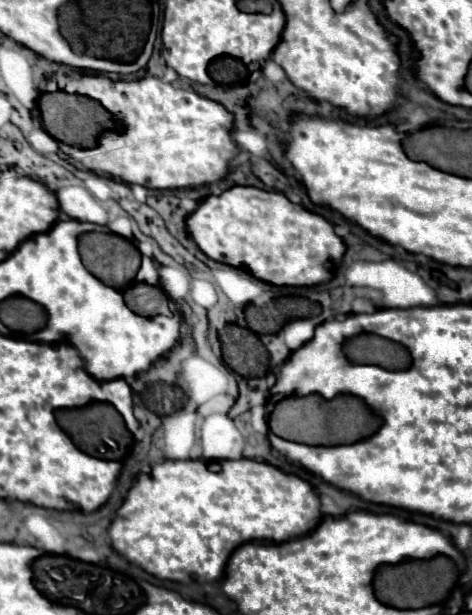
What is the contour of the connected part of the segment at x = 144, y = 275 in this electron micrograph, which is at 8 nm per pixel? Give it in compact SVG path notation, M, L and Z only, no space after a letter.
M142 256L142 266L138 270L138 278L140 278L140 282L146 282L146 284L158 284L158 270L152 264L152 258Z

